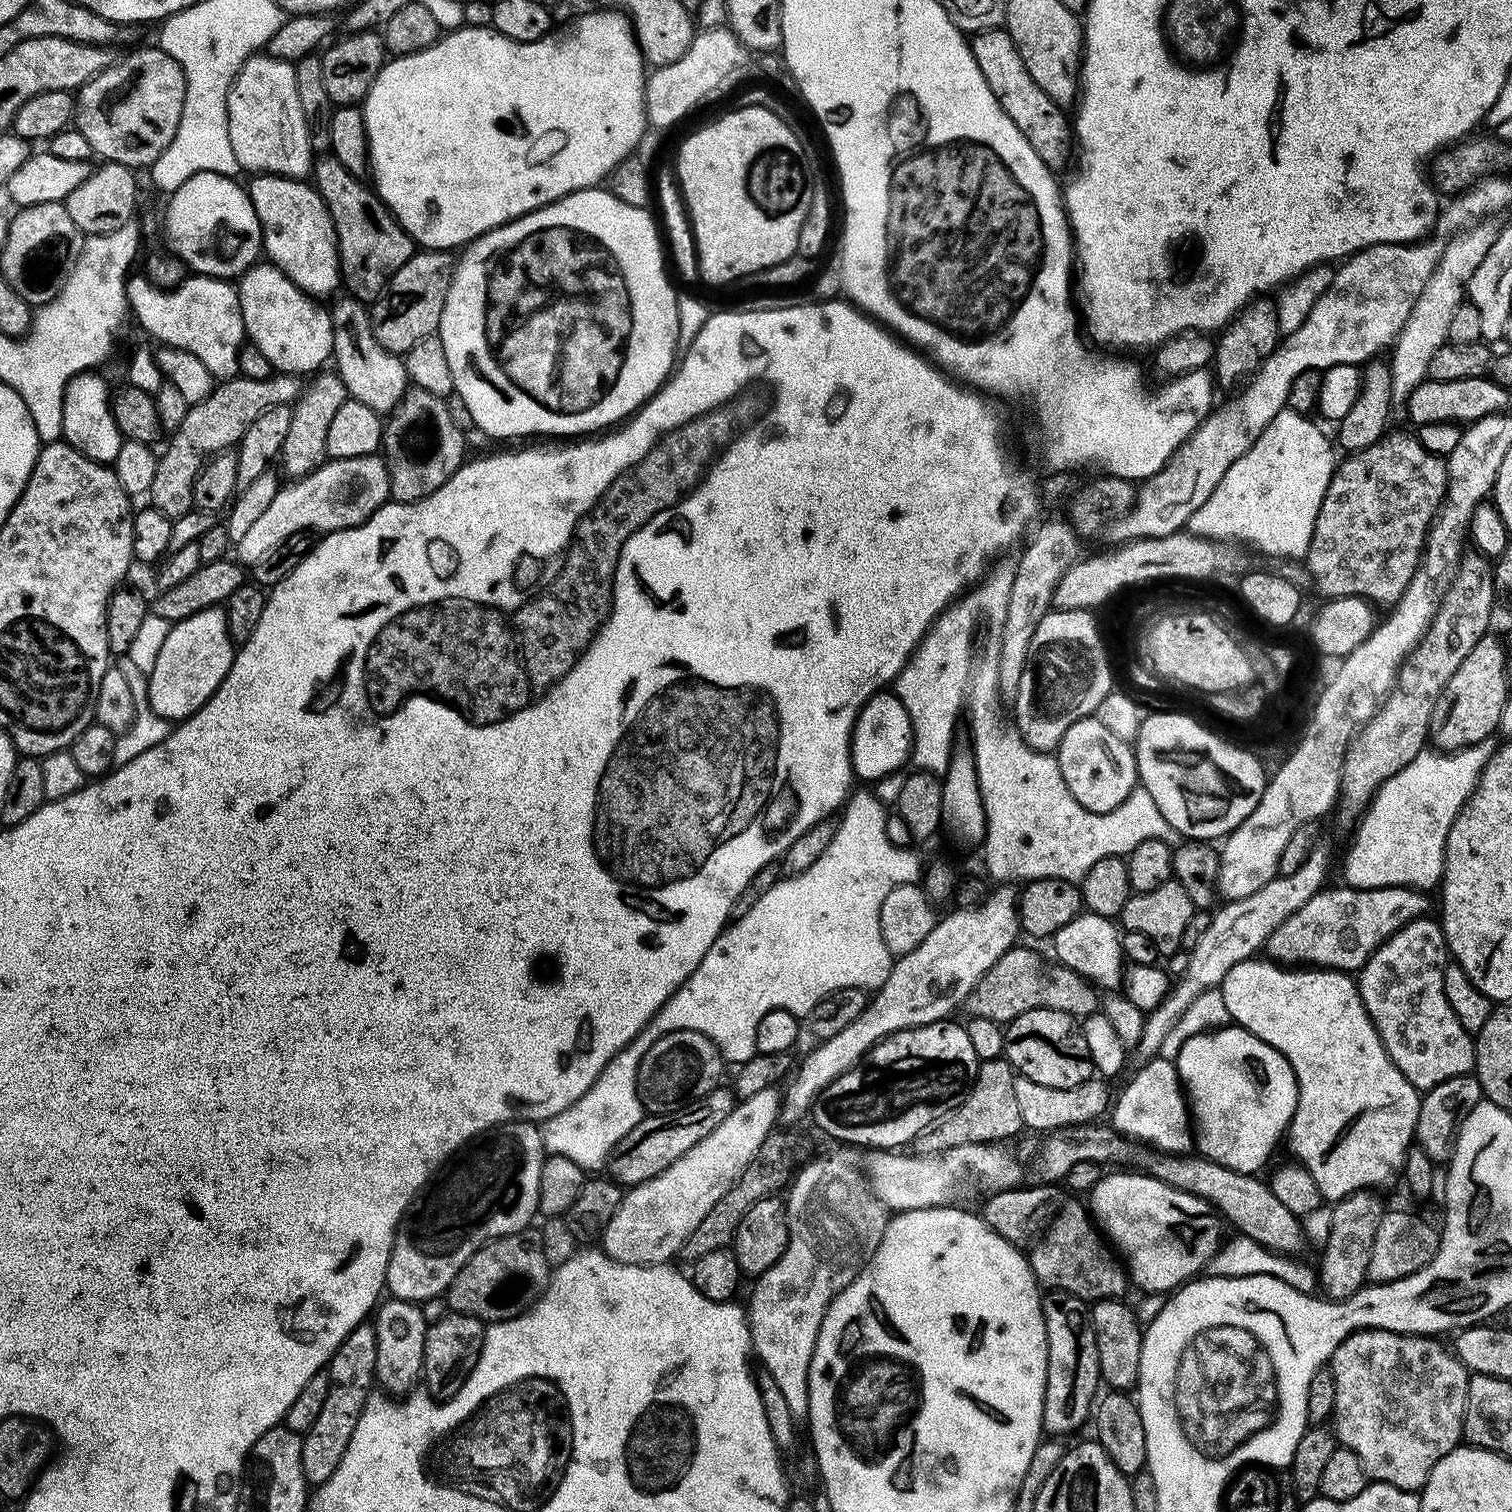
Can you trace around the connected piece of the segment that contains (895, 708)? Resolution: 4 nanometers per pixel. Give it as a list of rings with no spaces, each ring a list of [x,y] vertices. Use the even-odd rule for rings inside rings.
[[[885,690],[872,695],[856,716],[849,744],[852,773],[860,781],[875,782],[892,773],[909,761],[912,749],[912,723],[906,708],[893,691]]]

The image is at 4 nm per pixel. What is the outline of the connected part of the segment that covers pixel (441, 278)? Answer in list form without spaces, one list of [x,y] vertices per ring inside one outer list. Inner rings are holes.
[[[420,250],[391,273],[386,291],[370,308],[372,329],[386,350],[403,354],[439,329],[457,263],[457,257],[451,251]]]

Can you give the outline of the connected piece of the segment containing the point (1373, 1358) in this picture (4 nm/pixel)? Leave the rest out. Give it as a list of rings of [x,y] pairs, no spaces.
[[[1365,1328],[1359,1332],[1351,1332],[1338,1346],[1338,1350],[1334,1350],[1330,1361],[1330,1369],[1332,1368],[1332,1416],[1336,1419],[1334,1431],[1337,1441],[1343,1447],[1354,1450],[1354,1454],[1358,1454],[1358,1462],[1362,1462],[1362,1470],[1368,1476],[1369,1481],[1389,1484],[1407,1492],[1416,1492],[1423,1489],[1434,1470],[1434,1466],[1438,1466],[1438,1462],[1442,1458],[1446,1458],[1446,1454],[1450,1454],[1461,1443],[1464,1435],[1464,1411],[1466,1410],[1470,1373],[1449,1349],[1447,1352],[1439,1344],[1440,1342],[1439,1339],[1431,1336],[1403,1336],[1381,1328]]]

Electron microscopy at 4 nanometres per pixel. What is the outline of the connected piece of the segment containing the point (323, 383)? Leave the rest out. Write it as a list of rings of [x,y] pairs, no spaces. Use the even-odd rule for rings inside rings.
[[[321,371],[313,375],[311,380],[312,385],[309,388],[307,385],[295,404],[291,405],[290,430],[286,430],[286,438],[280,447],[278,464],[284,467],[288,478],[299,478],[310,474],[318,465],[324,463],[328,456],[326,434],[330,430],[330,422],[334,414],[338,414],[338,406],[342,406],[350,399],[342,378],[335,371]]]

